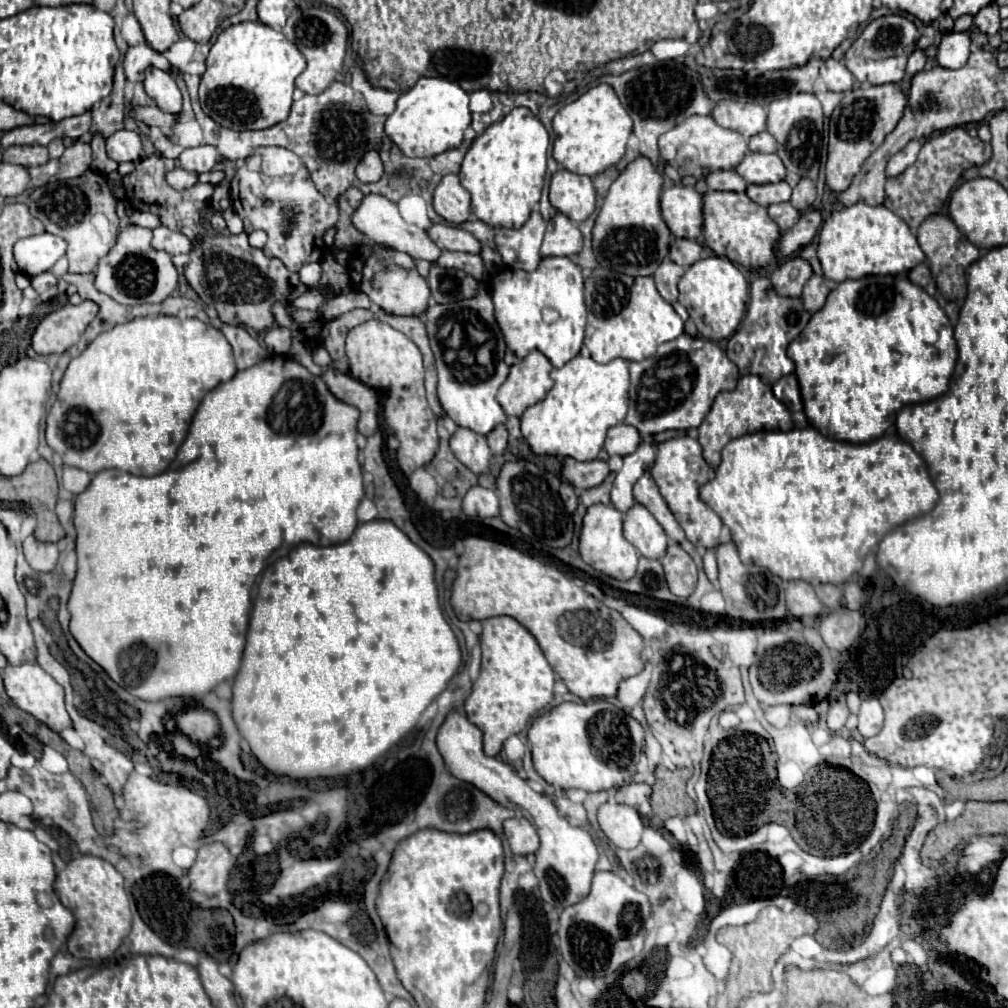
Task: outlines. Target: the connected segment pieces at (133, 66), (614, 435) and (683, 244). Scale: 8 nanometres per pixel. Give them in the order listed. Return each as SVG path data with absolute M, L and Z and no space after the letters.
M148 43L130 47L124 59L124 71L126 71L126 79L132 83L138 83L144 79L144 69L146 67L158 67L170 73L170 63L166 61L164 55L156 53Z
M620 423L620 425L614 425L614 427L608 429L608 437L606 437L604 449L608 451L608 455L624 457L628 453L634 453L638 443L640 443L638 431L632 425Z
M674 239L670 247L670 259L682 267L690 267L702 255L702 245L692 239Z

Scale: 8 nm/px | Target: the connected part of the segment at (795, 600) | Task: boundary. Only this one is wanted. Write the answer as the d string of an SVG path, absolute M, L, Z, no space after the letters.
M790 581L786 587L786 605L790 613L800 617L818 617L822 611L822 603L814 593L814 587L806 581Z

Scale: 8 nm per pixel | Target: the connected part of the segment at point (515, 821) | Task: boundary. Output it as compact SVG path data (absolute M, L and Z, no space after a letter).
M512 817L504 821L504 835L514 855L530 855L538 851L538 833L534 825L524 817Z

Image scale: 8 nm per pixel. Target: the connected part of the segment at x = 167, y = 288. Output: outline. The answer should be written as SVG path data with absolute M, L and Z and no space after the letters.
M124 227L118 235L116 245L106 257L100 259L94 275L96 289L112 297L122 305L140 305L140 303L162 303L178 285L178 271L170 261L170 255L156 251L150 245L152 231L144 227Z

